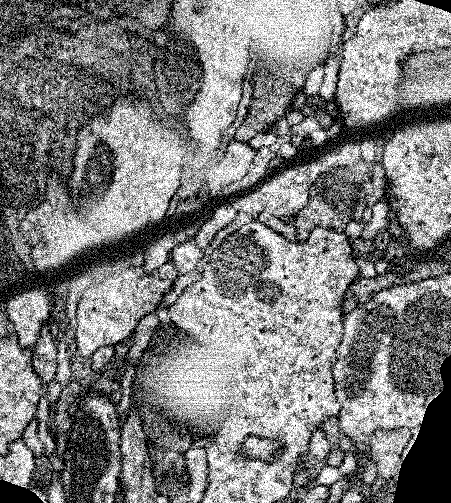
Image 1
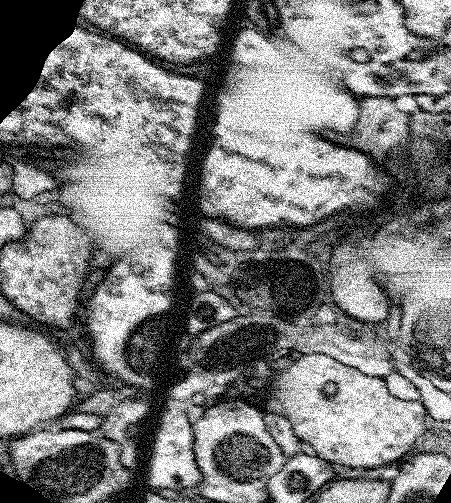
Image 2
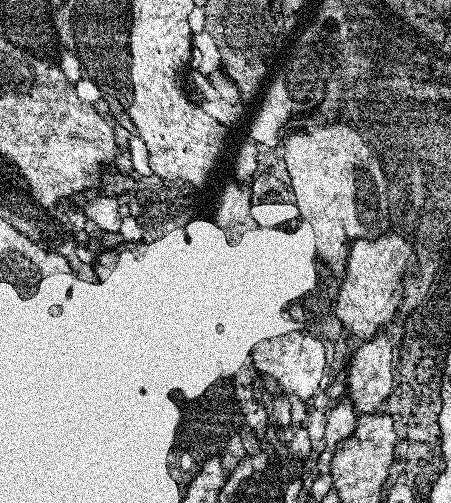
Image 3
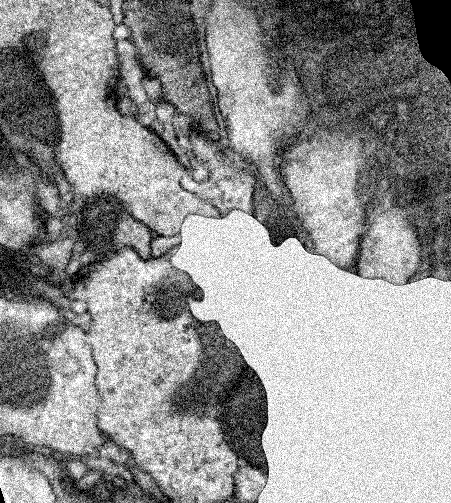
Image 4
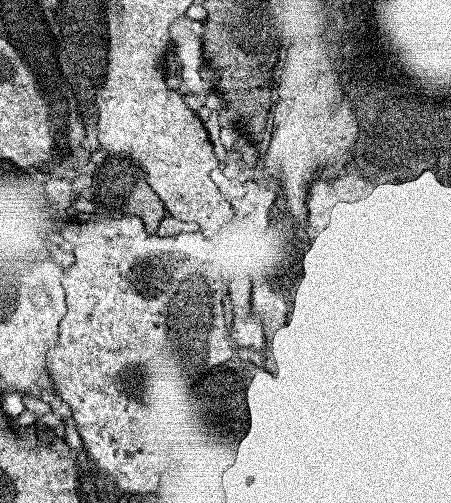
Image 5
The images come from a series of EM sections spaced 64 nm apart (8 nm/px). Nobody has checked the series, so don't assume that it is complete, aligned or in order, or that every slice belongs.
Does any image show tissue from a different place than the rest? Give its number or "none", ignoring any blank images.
2

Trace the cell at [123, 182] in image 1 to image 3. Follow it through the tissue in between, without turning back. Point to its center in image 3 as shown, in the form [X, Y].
[338, 179]

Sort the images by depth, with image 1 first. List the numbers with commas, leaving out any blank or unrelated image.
1, 3, 4, 5

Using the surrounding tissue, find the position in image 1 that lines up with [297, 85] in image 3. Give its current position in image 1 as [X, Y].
[184, 94]

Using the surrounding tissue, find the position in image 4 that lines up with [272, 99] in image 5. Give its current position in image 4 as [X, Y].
[211, 92]

